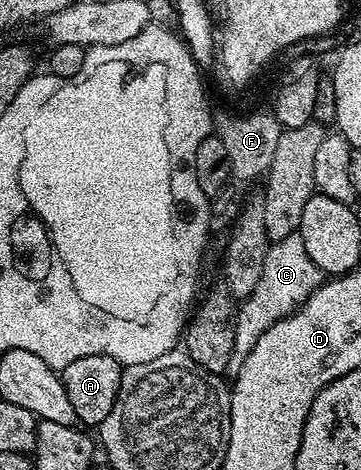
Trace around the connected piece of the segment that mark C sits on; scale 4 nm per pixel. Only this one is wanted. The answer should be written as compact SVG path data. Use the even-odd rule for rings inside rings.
M297 233L273 242L264 259L264 271L260 275L260 283L256 283L255 290L236 309L235 358L241 359L250 354L260 335L268 331L268 327L272 327L280 319L294 312L299 305L303 305L307 297L322 286L323 280L324 274L320 271L320 267L316 267L316 263L312 263L312 259L308 259L304 243L298 238Z

